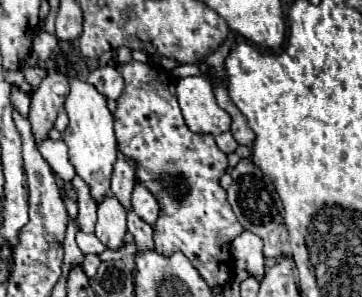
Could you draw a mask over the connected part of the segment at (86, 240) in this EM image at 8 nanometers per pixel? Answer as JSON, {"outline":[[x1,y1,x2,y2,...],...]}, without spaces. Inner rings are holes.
{"outline":[[78,231,78,235,76,235,76,241,78,241,78,247,84,251,84,253,102,253,106,247,96,239,96,235,92,235,92,233,82,233,82,231]]}

